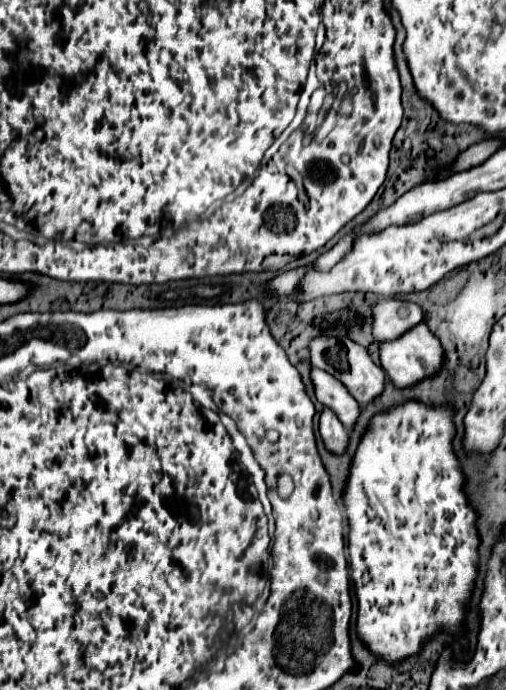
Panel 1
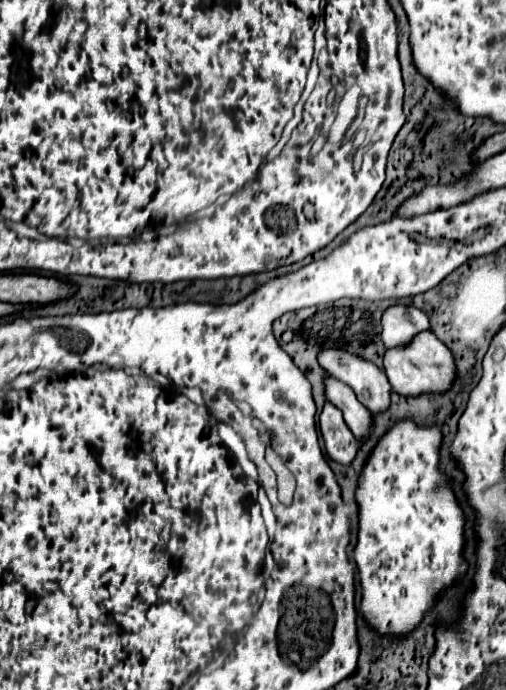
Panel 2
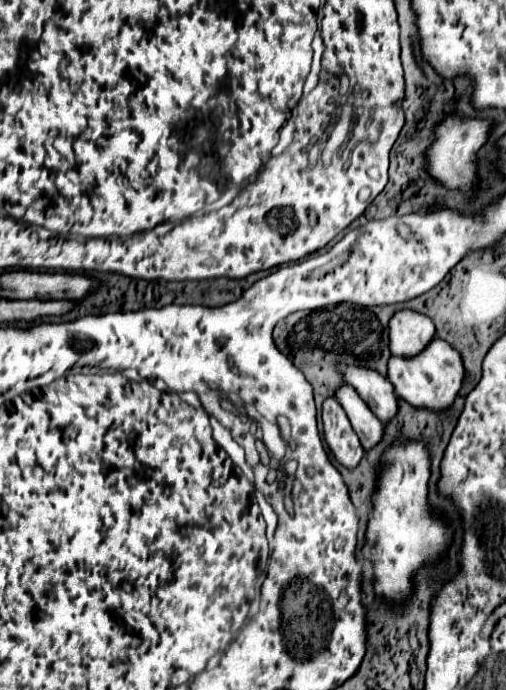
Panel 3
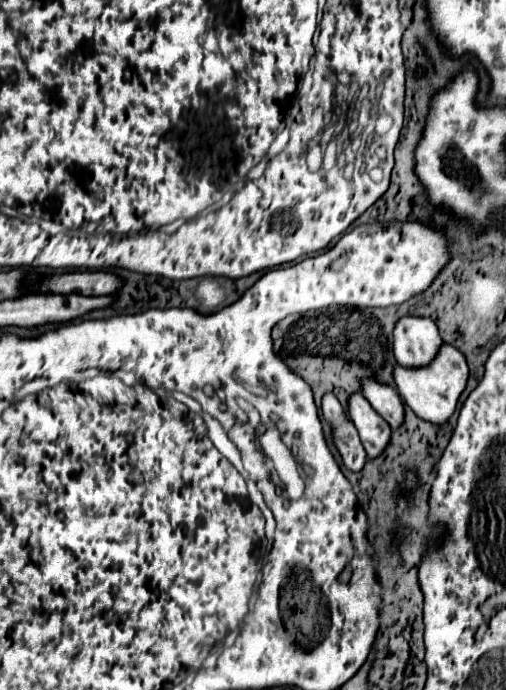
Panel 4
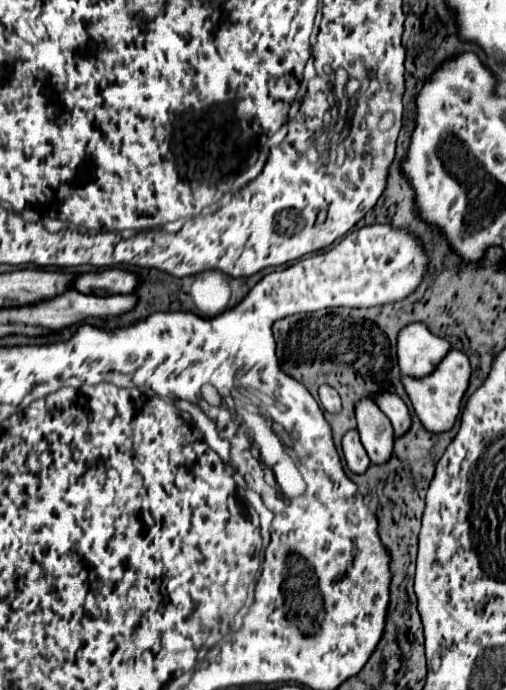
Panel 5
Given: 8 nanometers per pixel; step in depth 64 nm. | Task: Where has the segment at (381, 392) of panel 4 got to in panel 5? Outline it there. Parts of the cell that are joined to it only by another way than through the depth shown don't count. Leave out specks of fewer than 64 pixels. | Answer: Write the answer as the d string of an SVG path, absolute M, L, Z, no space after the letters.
M378 392L376 396L372 396L372 400L378 404L378 408L392 422L396 436L404 434L410 428L410 414L408 414L408 408L400 396L396 396L394 392Z

